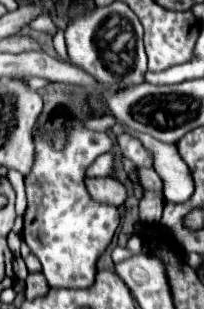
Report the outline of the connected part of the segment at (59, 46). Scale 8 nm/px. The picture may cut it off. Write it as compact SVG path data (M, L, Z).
M59 28L56 35L53 37L53 45L59 57L63 60L68 59L67 47L64 38L64 28Z

